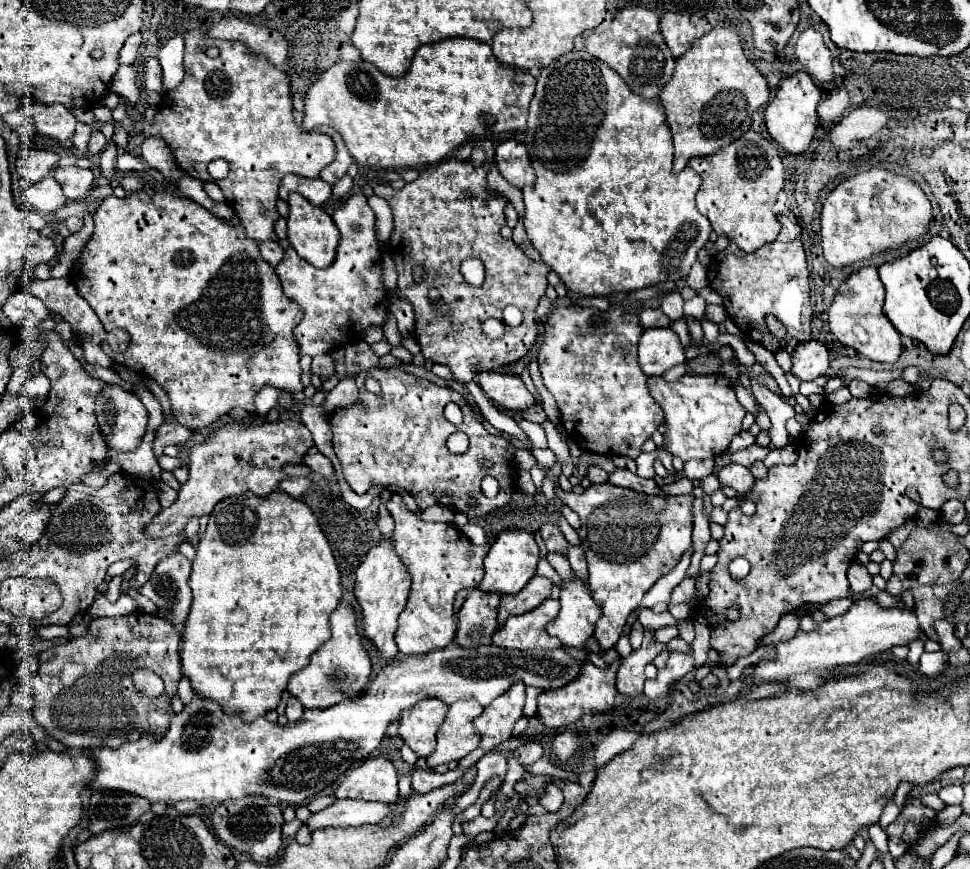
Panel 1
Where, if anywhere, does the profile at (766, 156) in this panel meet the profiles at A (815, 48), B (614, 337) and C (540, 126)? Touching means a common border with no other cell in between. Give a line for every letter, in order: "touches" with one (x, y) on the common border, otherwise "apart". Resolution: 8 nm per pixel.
A: apart
B: apart
C: touches (696, 194)

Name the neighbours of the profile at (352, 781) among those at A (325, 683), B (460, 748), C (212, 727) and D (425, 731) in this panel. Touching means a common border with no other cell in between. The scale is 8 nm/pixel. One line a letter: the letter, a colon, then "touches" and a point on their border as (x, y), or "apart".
A: apart
B: apart
C: touches (356, 764)
D: apart

